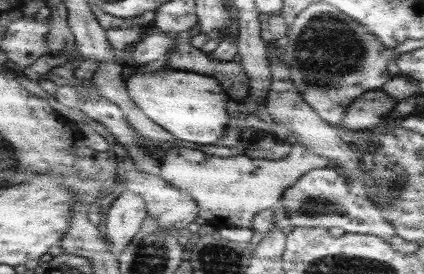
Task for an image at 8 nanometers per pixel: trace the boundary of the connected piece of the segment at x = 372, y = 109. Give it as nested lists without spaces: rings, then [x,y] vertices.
[[[381,89],[365,91],[346,106],[346,113],[338,128],[355,132],[362,129],[376,130],[383,122],[380,119],[388,117],[397,102]]]

